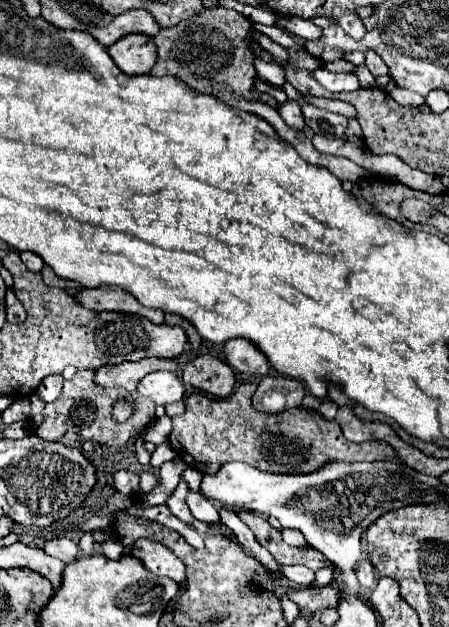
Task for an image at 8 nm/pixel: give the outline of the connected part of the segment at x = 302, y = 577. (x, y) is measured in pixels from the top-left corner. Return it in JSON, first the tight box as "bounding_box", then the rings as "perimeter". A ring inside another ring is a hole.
{"bounding_box":[281,567,313,587],"perimeter":[[[281,567],[281,573],[299,587],[311,587],[313,585],[313,571],[309,571],[307,567]]]}

